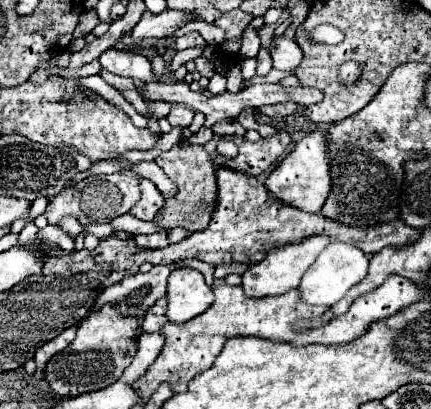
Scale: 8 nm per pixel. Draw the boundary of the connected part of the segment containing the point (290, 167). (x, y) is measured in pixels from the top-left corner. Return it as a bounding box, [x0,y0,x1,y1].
[266,132,330,212]

